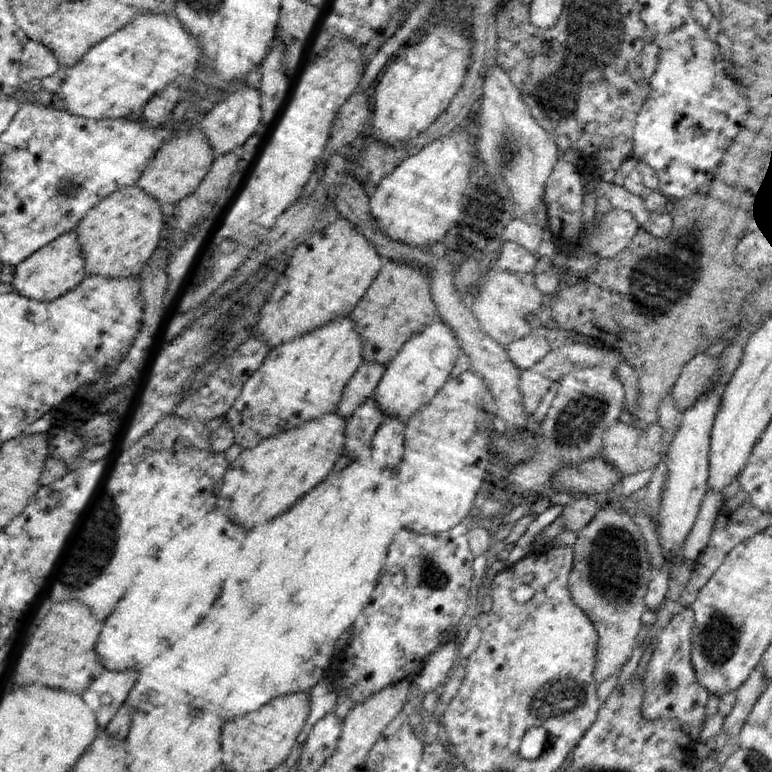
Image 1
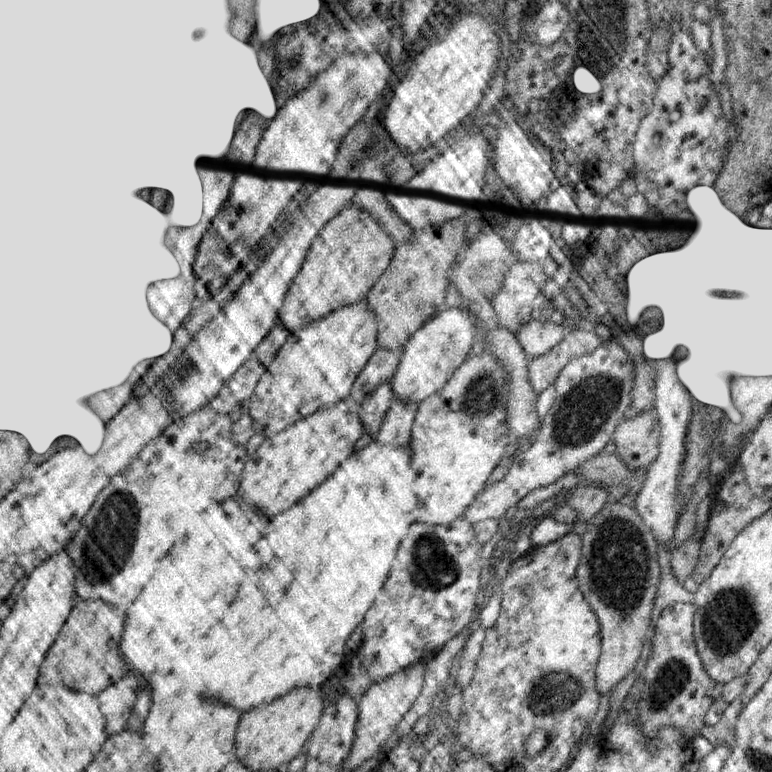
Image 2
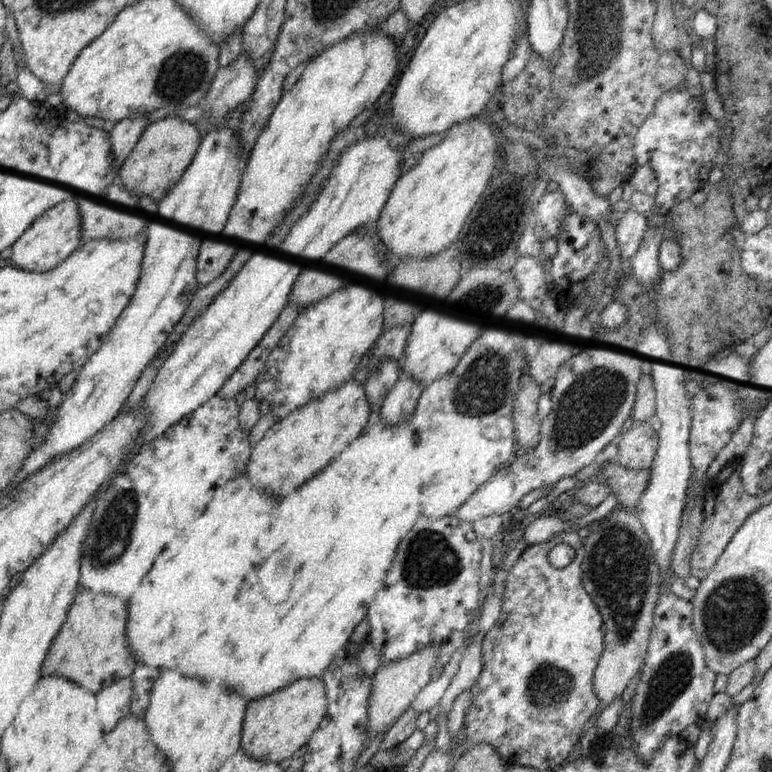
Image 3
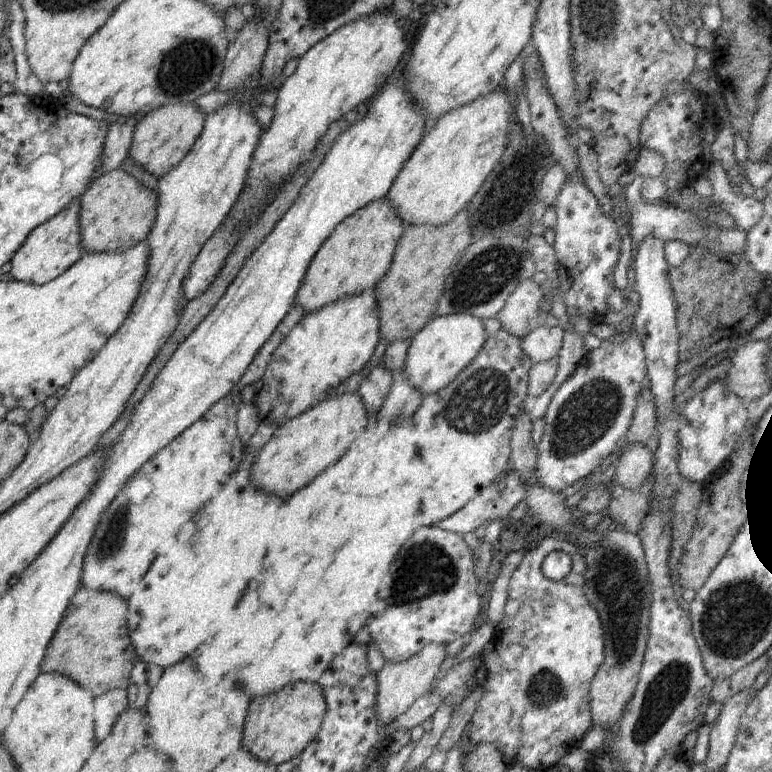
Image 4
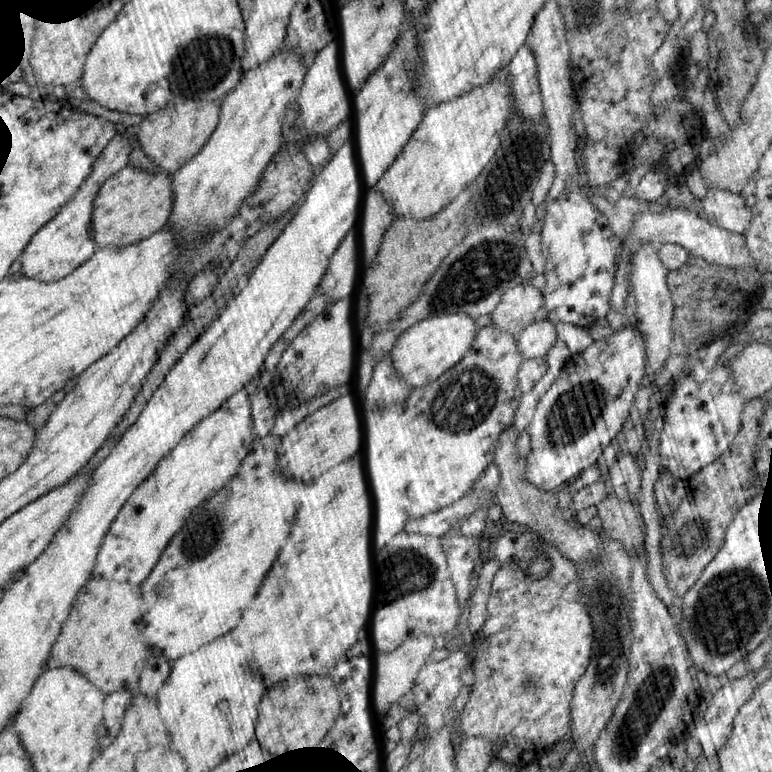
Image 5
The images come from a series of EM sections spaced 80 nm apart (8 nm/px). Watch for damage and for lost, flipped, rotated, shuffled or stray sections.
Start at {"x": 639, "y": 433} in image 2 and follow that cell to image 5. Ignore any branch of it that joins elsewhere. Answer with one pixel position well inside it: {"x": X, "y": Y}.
{"x": 624, "y": 476}

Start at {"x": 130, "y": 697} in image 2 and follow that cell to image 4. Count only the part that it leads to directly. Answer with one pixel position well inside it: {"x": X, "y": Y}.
{"x": 108, "y": 707}

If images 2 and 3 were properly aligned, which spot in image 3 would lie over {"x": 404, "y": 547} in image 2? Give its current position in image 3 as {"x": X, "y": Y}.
{"x": 406, "y": 542}

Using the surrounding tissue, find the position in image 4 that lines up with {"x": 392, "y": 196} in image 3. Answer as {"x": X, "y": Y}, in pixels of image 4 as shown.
{"x": 397, "y": 179}

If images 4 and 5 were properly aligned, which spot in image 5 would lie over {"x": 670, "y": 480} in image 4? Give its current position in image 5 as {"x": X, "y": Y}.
{"x": 660, "y": 481}

